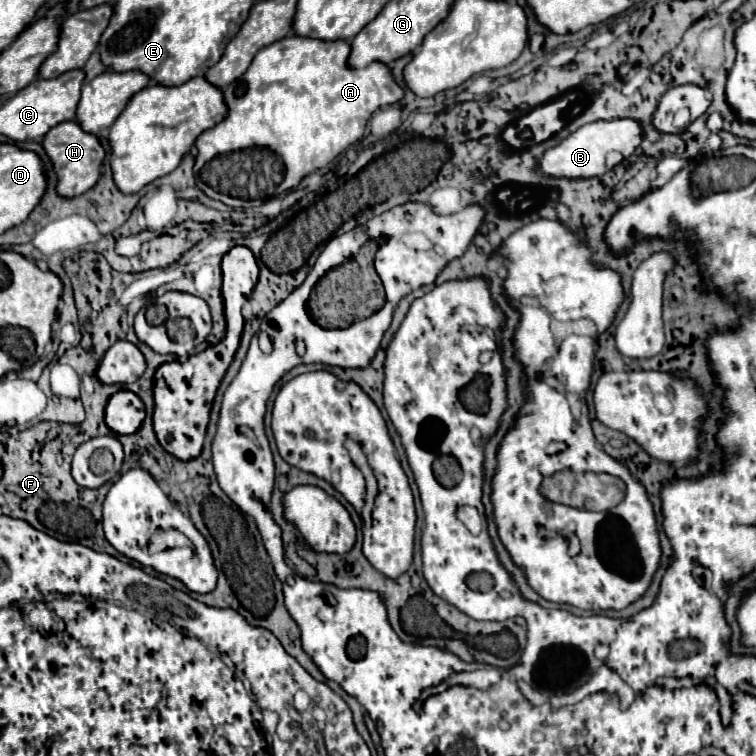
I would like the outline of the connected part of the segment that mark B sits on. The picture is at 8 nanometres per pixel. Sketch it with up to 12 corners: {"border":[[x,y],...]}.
{"border":[[632,118],[584,124],[548,148],[540,170],[594,178],[606,154],[628,158],[642,142]]}

